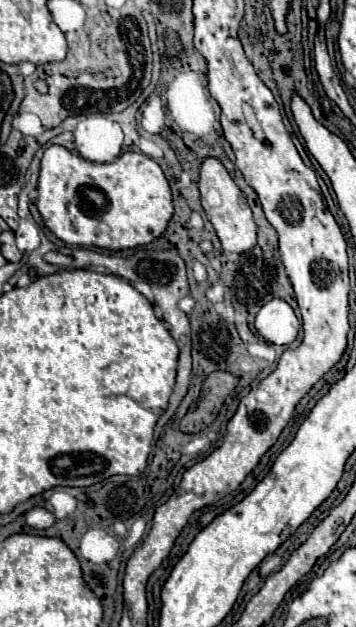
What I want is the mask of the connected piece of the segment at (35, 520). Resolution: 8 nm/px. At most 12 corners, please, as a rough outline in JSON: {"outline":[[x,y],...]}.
{"outline":[[34,506],[26,514],[32,528],[50,528],[56,516],[44,506]]}

